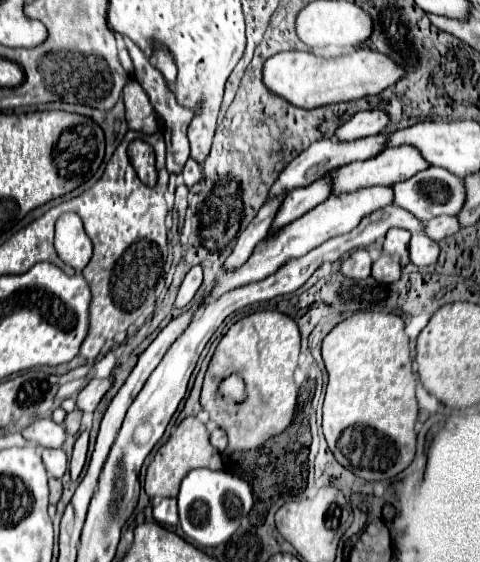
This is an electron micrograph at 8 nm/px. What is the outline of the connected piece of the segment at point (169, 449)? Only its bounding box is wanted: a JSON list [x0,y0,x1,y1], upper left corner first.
[146,416,222,498]

